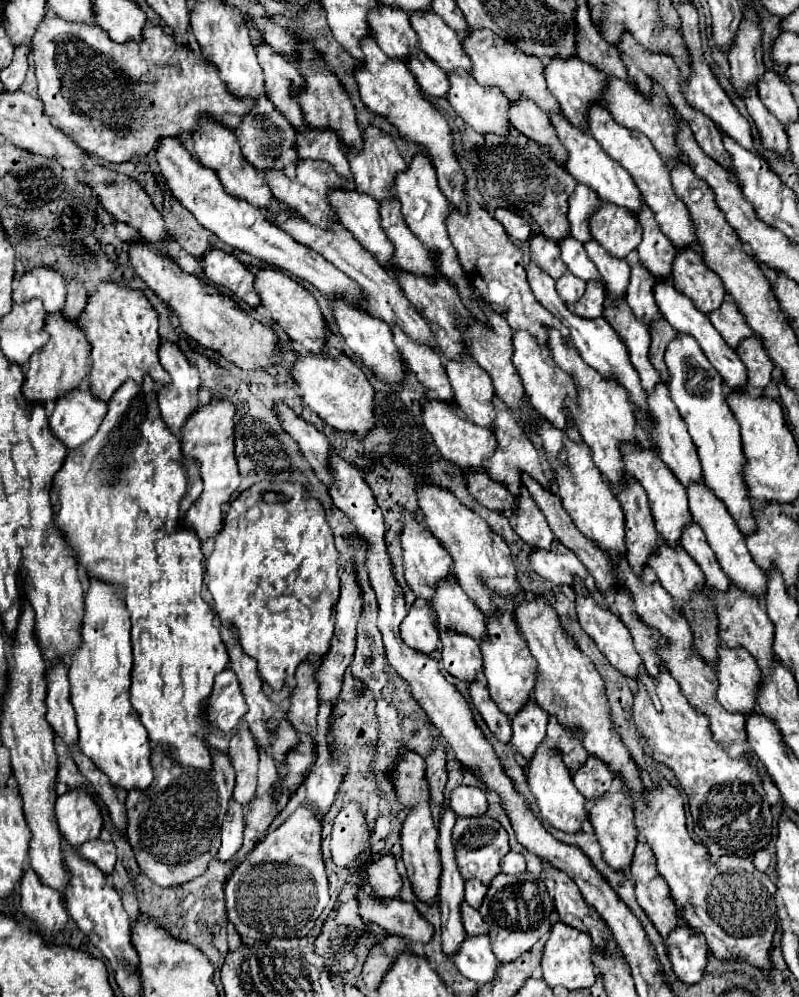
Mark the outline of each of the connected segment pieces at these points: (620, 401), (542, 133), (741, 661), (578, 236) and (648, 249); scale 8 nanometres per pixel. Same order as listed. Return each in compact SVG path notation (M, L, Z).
M549 330L547 344L551 348L551 356L557 362L557 366L563 368L565 372L569 372L575 380L577 402L573 402L569 398L569 412L575 420L575 426L577 426L583 442L591 448L591 456L593 456L595 466L601 470L601 474L609 482L623 480L623 476L625 476L623 466L625 464L623 464L623 458L619 452L619 444L637 440L635 414L633 414L633 406L625 394L625 388L617 386L617 382L605 382L605 378L601 378L601 374L597 374L597 370L589 370L589 366L585 366L585 362L581 362L577 348L573 348L573 344L569 340L565 340L559 330Z
M519 96L519 100L511 102L509 106L509 118L511 118L511 124L525 136L533 138L539 144L551 146L551 154L557 162L561 164L565 162L565 148L557 140L557 134L553 132L553 126L547 120L547 114L533 100Z
M719 646L717 668L717 700L723 708L749 714L757 708L757 686L761 670L755 658L745 648Z
M579 184L569 198L569 216L567 216L569 232L575 240L579 240L583 244L589 242L589 238L591 238L589 228L587 228L587 218L597 208L597 204L601 204L601 200L585 184Z
M641 206L637 220L643 226L643 242L637 246L641 264L653 276L657 274L657 278L667 278L671 272L671 262L677 254L673 242L669 242L669 238L661 232L649 206Z

